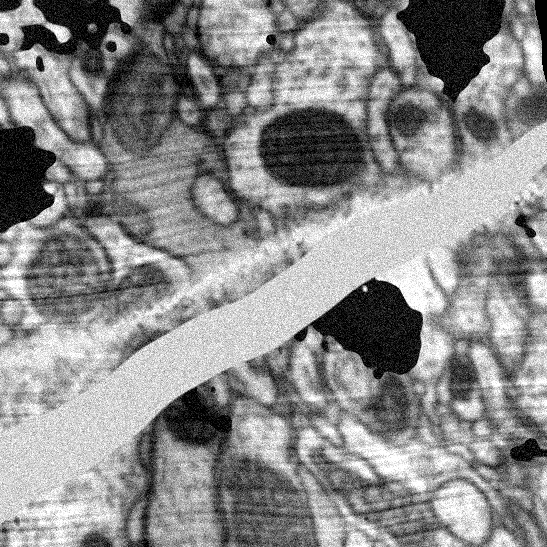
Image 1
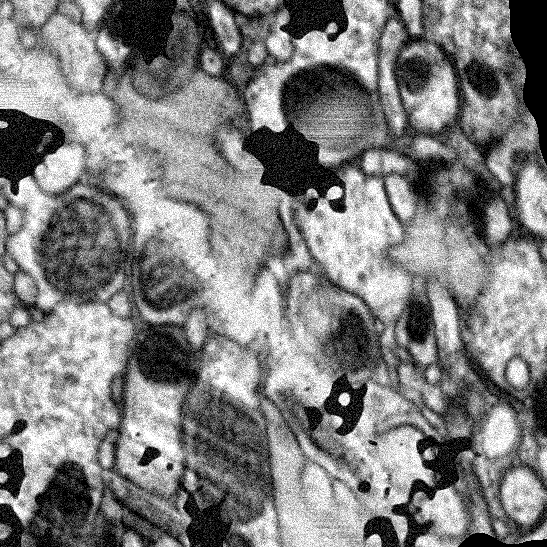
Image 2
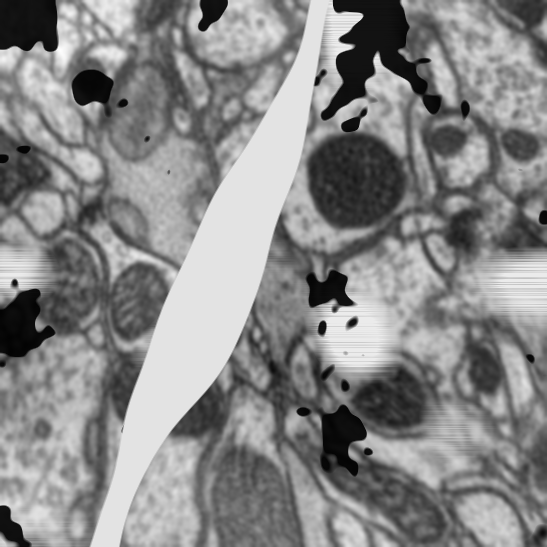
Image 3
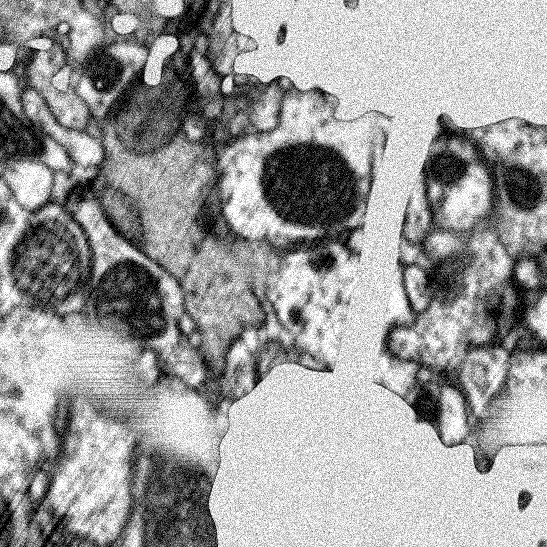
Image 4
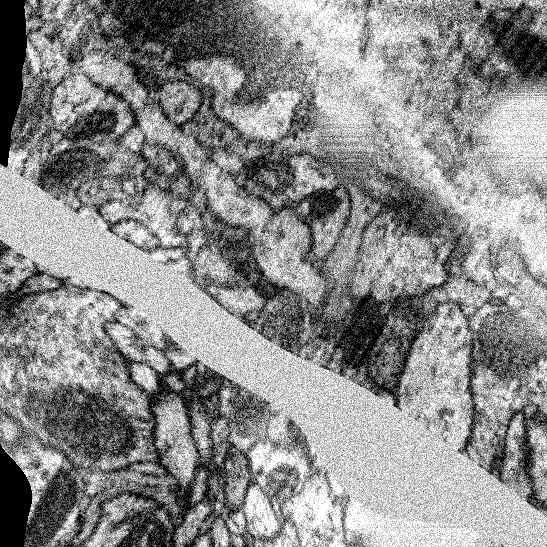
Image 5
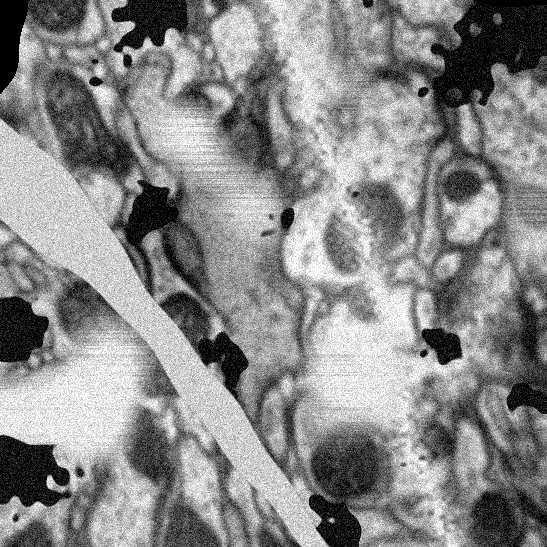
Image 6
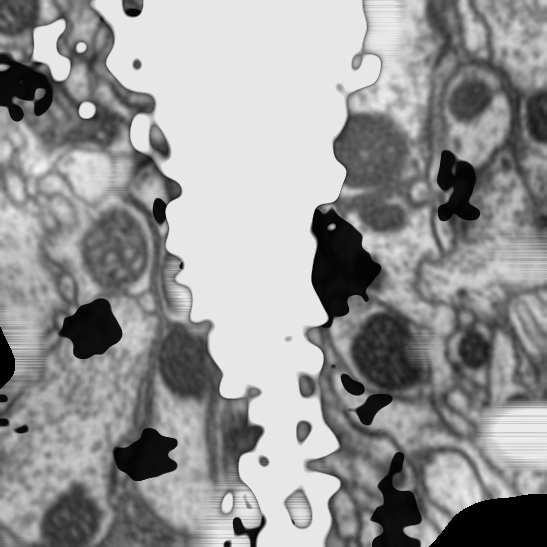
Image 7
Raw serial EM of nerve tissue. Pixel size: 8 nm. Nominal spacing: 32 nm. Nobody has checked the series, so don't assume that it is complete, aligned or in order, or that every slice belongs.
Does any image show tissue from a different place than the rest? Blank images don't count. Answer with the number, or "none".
5

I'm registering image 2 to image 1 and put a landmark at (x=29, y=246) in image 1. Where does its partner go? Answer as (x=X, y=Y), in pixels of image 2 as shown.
(x=39, y=213)

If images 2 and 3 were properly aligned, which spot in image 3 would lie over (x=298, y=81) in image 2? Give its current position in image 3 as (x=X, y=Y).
(x=324, y=154)

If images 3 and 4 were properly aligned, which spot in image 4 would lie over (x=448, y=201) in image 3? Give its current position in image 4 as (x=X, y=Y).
(x=440, y=239)

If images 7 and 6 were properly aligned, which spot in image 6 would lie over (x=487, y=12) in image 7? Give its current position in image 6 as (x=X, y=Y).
(x=484, y=116)

